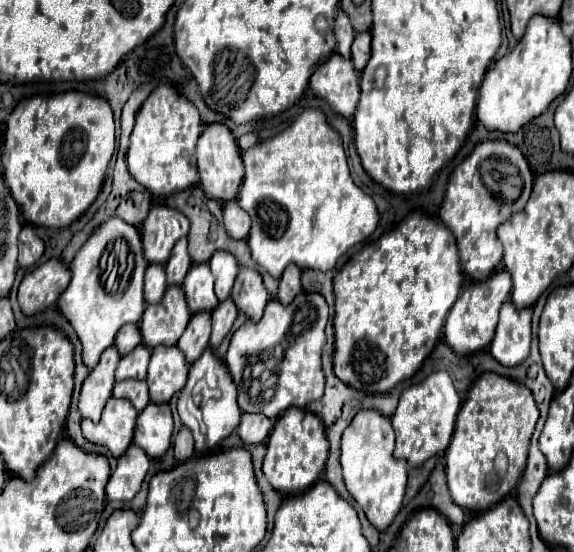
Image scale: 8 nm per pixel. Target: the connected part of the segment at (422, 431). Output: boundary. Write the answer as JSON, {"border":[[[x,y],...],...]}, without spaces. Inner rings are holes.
{"border":[[[436,370],[420,384],[402,392],[398,408],[390,418],[396,432],[394,456],[406,458],[410,466],[420,466],[436,452],[446,450],[454,432],[458,410],[460,410],[460,396],[446,370]]]}

